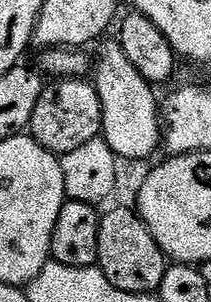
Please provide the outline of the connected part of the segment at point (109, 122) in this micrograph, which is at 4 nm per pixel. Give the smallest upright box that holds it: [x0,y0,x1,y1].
[95,39,162,161]

